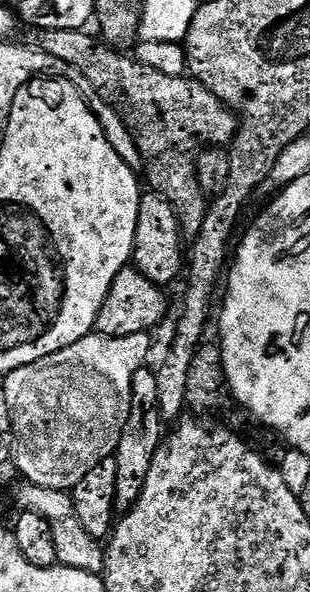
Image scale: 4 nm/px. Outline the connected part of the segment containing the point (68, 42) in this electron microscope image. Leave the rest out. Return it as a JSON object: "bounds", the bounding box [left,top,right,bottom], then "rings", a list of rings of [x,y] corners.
{"bounds":[38,30,239,238],"rings":[[[49,30],[38,33],[39,51],[49,54],[53,58],[61,58],[71,68],[81,70],[89,82],[121,114],[125,126],[133,134],[137,142],[137,150],[143,159],[143,168],[147,172],[147,180],[154,191],[159,192],[173,206],[173,210],[179,219],[179,230],[184,237],[194,238],[201,230],[205,222],[207,205],[209,203],[206,194],[201,190],[197,182],[197,170],[195,162],[199,159],[199,153],[208,146],[227,146],[234,141],[239,133],[239,118],[227,105],[223,104],[217,94],[210,92],[200,80],[190,75],[172,76],[155,70],[152,66],[143,65],[141,61],[116,50],[110,44],[104,42],[98,35],[90,36],[87,30]]]}

